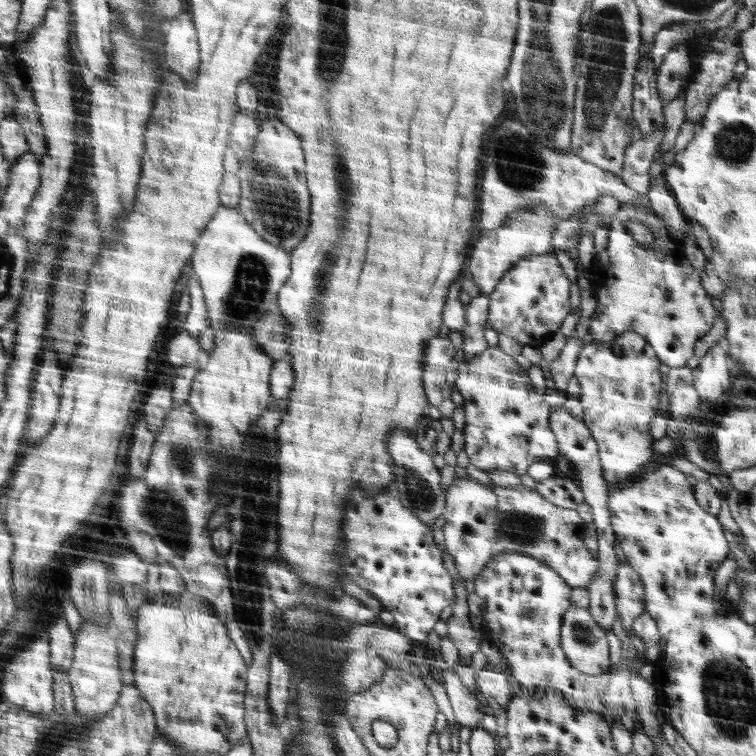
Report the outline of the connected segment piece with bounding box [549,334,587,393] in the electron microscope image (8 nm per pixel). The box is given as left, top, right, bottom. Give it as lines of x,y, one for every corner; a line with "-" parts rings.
574,334
567,337
558,358
549,364
555,386
554,390
566,393
568,380
574,378
575,364
586,341
587,338
577,337

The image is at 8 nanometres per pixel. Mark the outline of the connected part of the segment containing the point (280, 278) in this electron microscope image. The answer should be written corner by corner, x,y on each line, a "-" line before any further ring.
221,204
196,243
196,250
192,255
192,275
196,276
201,284
209,326
213,330
225,330
227,326
253,327
260,317
276,308
275,301
278,300
280,289
291,277
291,253
264,239
251,223
247,222
238,207
231,208

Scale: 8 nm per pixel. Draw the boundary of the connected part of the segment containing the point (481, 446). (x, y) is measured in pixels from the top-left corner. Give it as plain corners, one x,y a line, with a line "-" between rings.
498,346
488,347
474,358
463,358
456,380
457,389
464,397
465,434
464,452
468,455
470,464
482,471
502,469
522,477
528,468
540,459
553,458
559,455
559,441
548,426
550,408
544,402
542,394
536,394
526,369
520,368
512,355
508,356

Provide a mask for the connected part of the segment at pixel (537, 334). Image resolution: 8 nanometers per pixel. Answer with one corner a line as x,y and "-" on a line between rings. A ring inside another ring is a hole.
552,254
524,257
513,265
489,294
488,327
511,336
521,345
535,347
558,331
566,314
570,314
570,284
560,265

